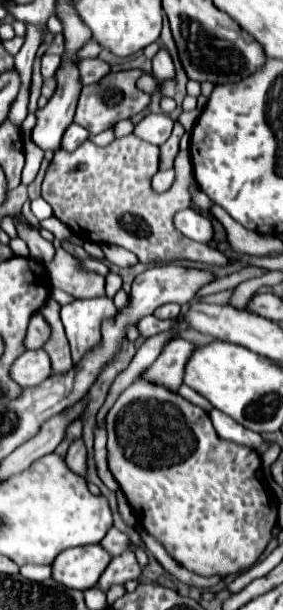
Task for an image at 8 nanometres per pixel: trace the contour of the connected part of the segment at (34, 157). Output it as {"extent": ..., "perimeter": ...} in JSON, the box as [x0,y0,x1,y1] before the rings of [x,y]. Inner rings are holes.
{"extent":[22,141,44,185],"perimeter":[[[32,141],[26,143],[24,151],[26,151],[26,165],[24,165],[24,171],[22,171],[22,185],[28,185],[36,177],[44,153]]]}

